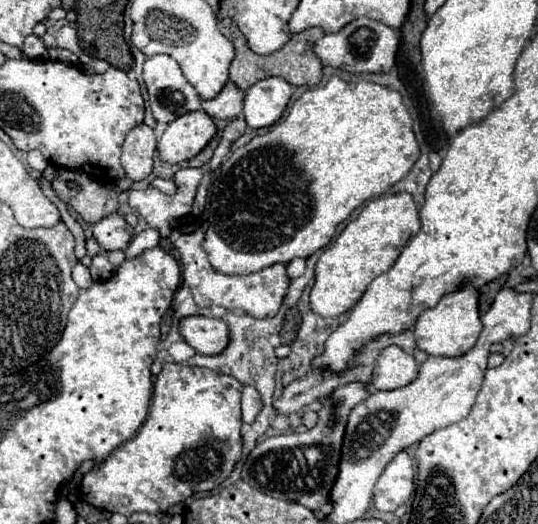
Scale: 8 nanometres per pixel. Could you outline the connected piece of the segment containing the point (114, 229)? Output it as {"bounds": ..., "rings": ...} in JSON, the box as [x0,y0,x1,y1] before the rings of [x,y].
{"bounds":[93,214,133,250],"rings":[[[109,214],[107,218],[93,224],[93,238],[103,250],[125,250],[133,238],[133,230],[119,214]]]}

